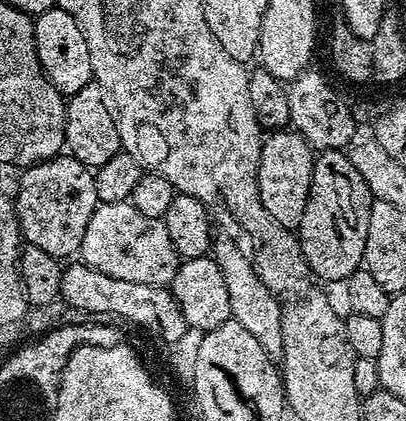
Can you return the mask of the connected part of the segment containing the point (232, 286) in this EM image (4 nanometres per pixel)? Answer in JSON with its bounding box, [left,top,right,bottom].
[214,236,282,362]

